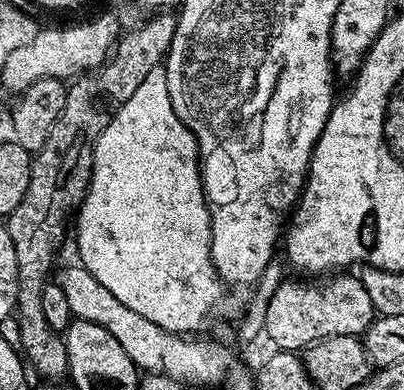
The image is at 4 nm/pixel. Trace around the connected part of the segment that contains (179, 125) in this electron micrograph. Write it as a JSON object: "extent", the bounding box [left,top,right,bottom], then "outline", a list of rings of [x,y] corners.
{"extent":[76,66,224,333],"outline":[[[165,66],[152,69],[152,73],[148,73],[148,77],[144,77],[144,82],[140,84],[140,89],[136,89],[136,93],[132,93],[132,97],[128,102],[119,109],[112,117],[112,121],[104,129],[104,133],[100,133],[98,140],[94,142],[94,164],[92,165],[92,177],[90,178],[90,187],[86,191],[86,198],[82,200],[82,206],[76,212],[76,220],[78,219],[78,255],[81,266],[88,269],[88,273],[92,273],[92,277],[96,277],[96,281],[100,281],[100,285],[104,285],[104,289],[108,289],[108,293],[112,293],[112,297],[116,297],[119,301],[124,301],[124,305],[128,305],[128,309],[133,309],[135,313],[140,313],[140,317],[148,317],[148,321],[152,321],[152,325],[160,325],[160,329],[165,331],[176,331],[179,333],[198,333],[202,326],[209,321],[214,315],[214,310],[222,303],[222,290],[224,284],[222,278],[216,273],[214,262],[212,261],[212,253],[210,252],[210,210],[206,204],[206,194],[202,191],[202,172],[200,170],[200,160],[198,158],[198,146],[194,140],[194,135],[186,128],[184,121],[180,121],[180,117],[176,117],[176,109],[172,109],[172,101],[168,97],[168,81],[166,80]]]}

